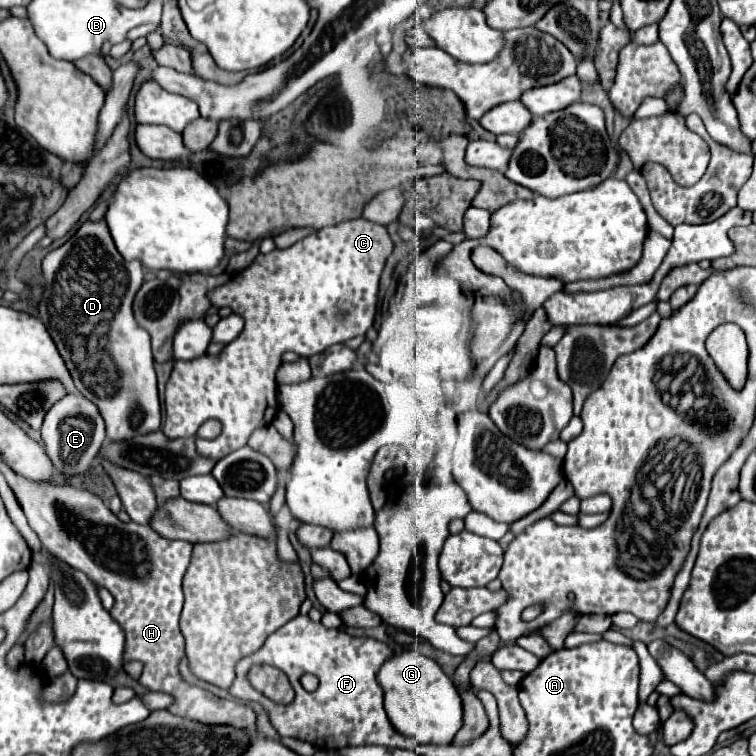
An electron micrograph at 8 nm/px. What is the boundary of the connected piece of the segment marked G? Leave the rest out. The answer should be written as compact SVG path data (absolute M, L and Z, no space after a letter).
M402 651L388 659L378 671L384 689L384 707L390 723L402 735L414 737L422 745L450 745L464 725L464 707L458 689L442 667L420 651Z

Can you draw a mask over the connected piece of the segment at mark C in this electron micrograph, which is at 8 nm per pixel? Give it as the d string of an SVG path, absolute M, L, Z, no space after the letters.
M360 217L332 227L324 227L312 237L306 237L304 241L298 241L288 249L274 249L268 255L260 253L252 261L252 265L242 269L232 281L228 281L222 287L216 287L210 293L212 305L214 307L228 305L234 313L244 317L246 321L244 329L216 357L204 355L192 361L174 363L170 383L166 385L166 401L164 401L166 415L162 423L162 433L168 439L192 437L196 435L198 427L204 421L216 419L222 423L222 433L216 439L196 439L198 455L218 461L226 453L244 447L250 433L258 427L270 425L278 413L274 375L282 363L284 353L294 351L300 357L310 357L322 353L330 345L344 343L352 337L364 335L372 327L376 305L378 305L380 275L392 251L394 245L386 227Z

